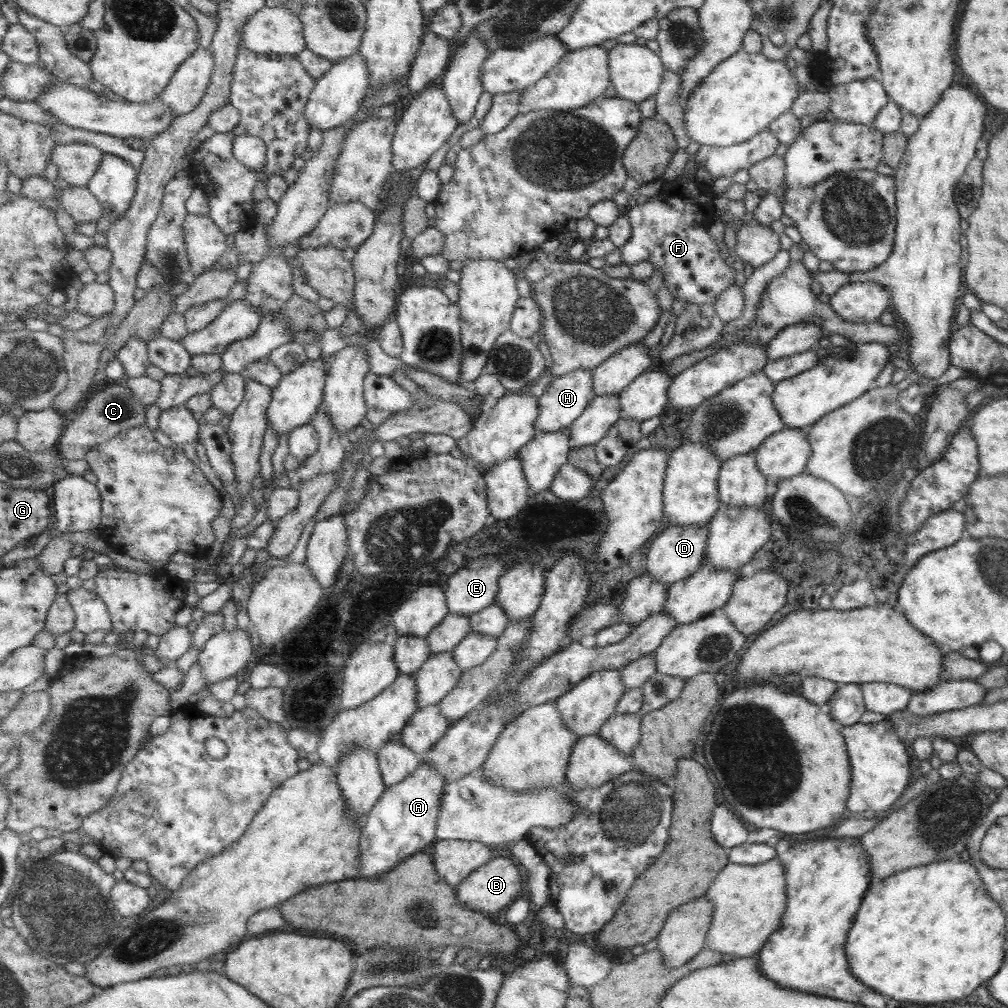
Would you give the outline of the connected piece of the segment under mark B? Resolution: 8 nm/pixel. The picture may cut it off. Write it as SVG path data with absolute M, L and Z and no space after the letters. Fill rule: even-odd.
M495 856L487 865L481 866L476 873L472 874L467 881L457 886L460 903L473 910L484 913L497 913L510 907L518 900L518 894L524 888L524 876L520 866L510 858Z

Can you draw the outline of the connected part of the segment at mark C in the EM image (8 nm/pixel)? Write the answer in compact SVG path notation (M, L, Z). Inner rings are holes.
M123 381L119 385L113 384L92 397L80 415L70 416L58 448L64 459L87 461L87 454L94 448L99 448L100 445L113 440L124 431L146 425L146 422L148 422L147 406L134 396L130 385Z

